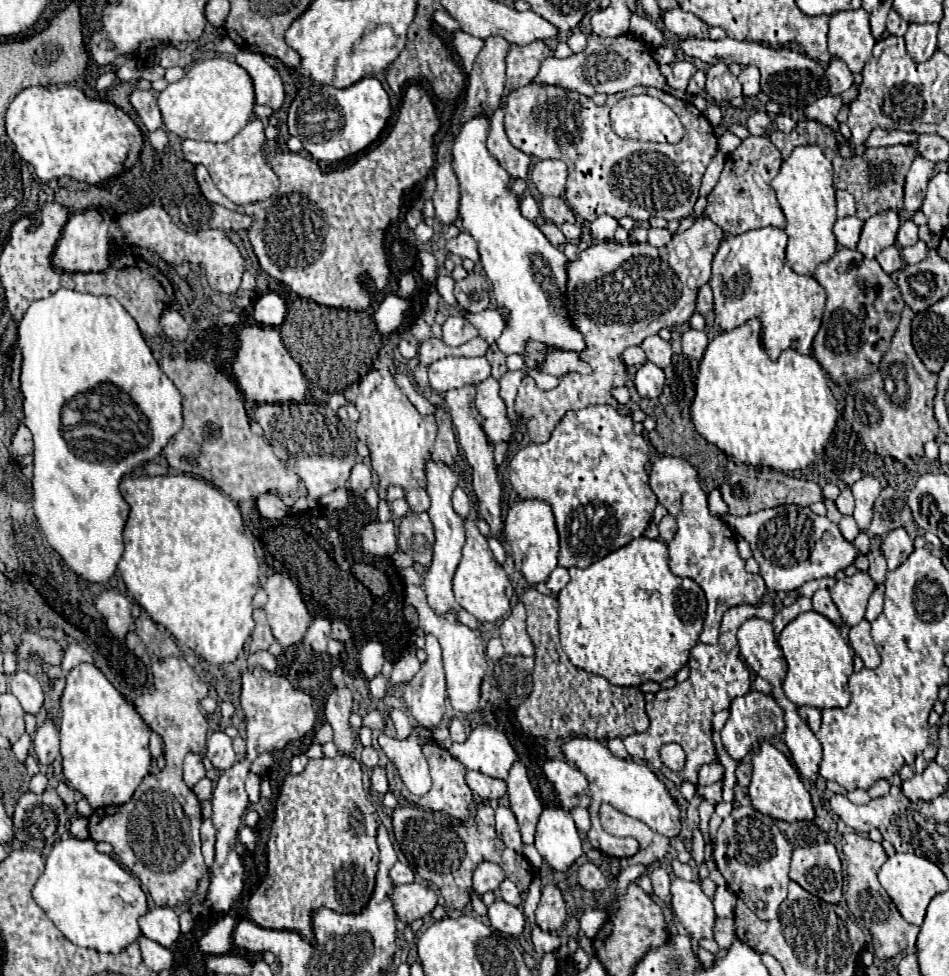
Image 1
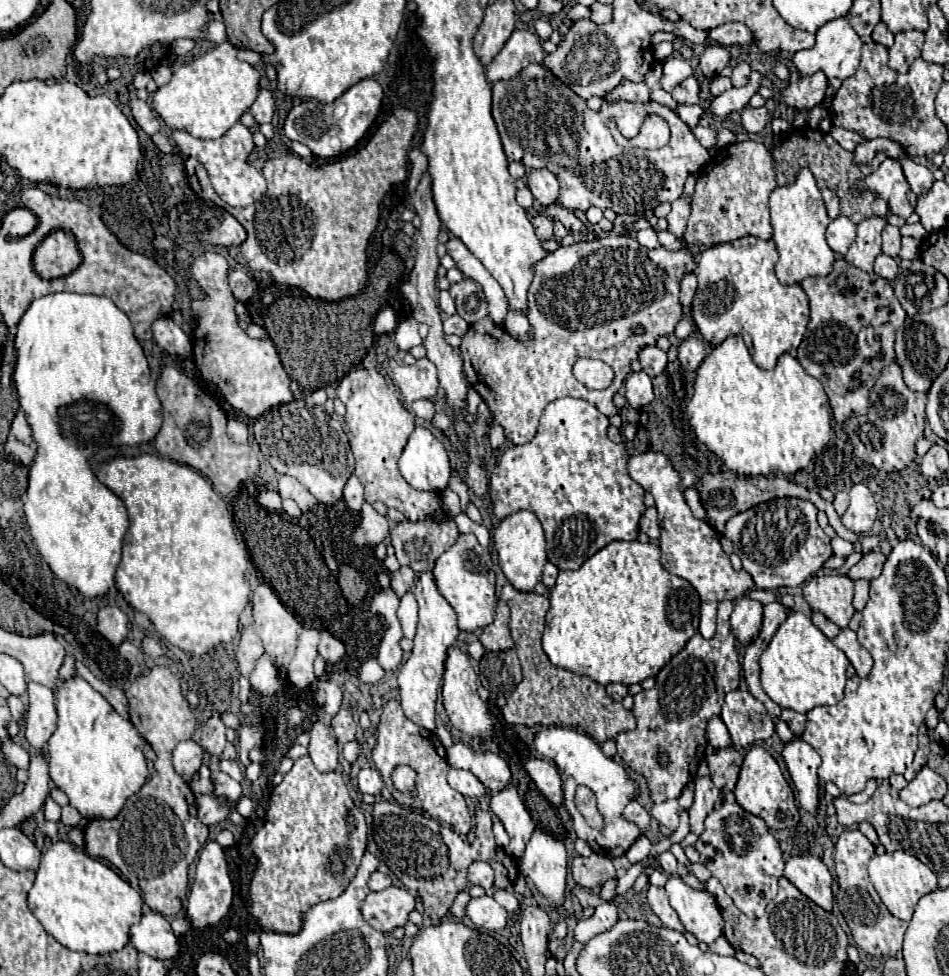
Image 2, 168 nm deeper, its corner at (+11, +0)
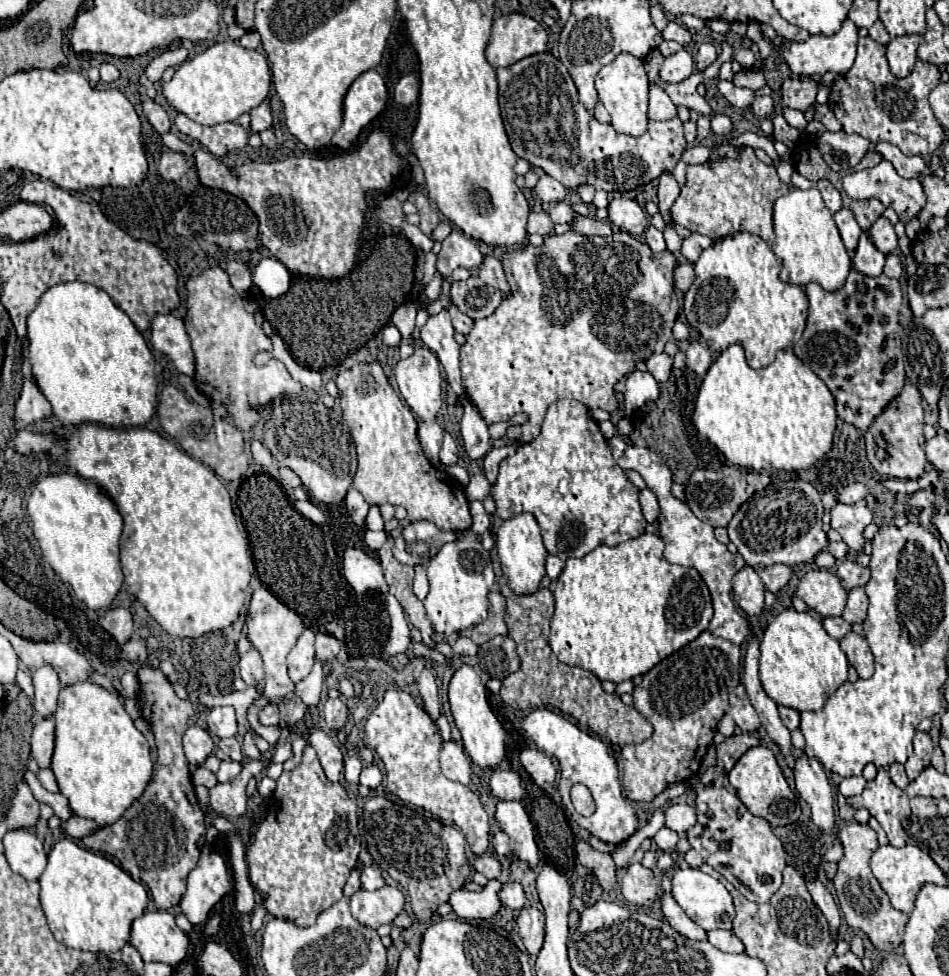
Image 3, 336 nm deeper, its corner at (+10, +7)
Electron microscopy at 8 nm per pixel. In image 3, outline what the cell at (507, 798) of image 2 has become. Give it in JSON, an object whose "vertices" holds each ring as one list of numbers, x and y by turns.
{"vertices":[[498,801,496,821,510,837,510,847,520,861,528,863,532,869,538,865,538,845,534,837,534,825,520,801]]}

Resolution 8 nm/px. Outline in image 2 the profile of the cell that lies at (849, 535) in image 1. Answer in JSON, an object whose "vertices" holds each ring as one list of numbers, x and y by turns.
{"vertices":[[839,536,831,540,831,546,833,546,833,554,841,556,841,558,847,558,853,552,853,544,843,540,843,538,839,538]]}

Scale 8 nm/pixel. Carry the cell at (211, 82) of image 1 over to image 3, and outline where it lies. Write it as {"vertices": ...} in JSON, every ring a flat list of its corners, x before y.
{"vertices":[[238,41,214,43,206,51,192,59,186,59,174,73,174,77,162,85,162,93,168,105,190,117,200,125,218,125,224,121,236,121,242,113,262,103,268,97,272,73,268,61,258,51,248,51]]}

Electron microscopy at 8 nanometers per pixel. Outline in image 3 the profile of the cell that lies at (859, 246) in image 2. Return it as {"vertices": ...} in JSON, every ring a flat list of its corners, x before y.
{"vertices":[[864,229,860,235,860,241,858,241,858,247,854,251,854,257,852,257,854,269,858,269,864,275,876,277,882,273,884,259,886,259,886,255,882,251,878,251,878,247,870,239,870,231]]}

